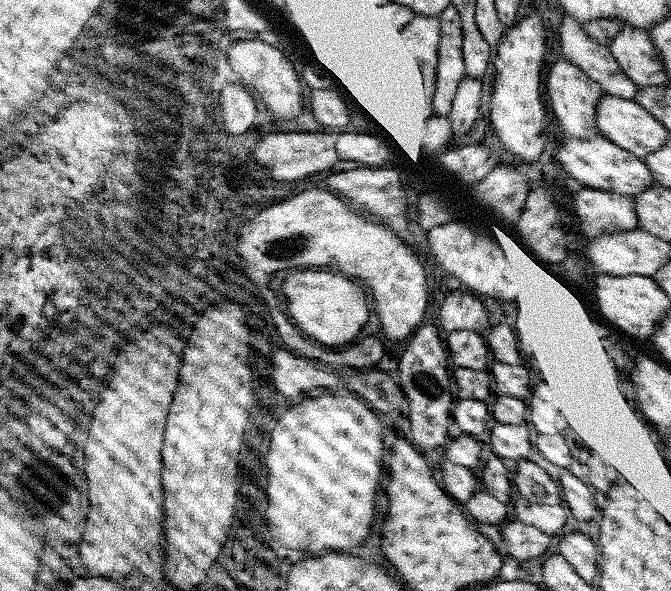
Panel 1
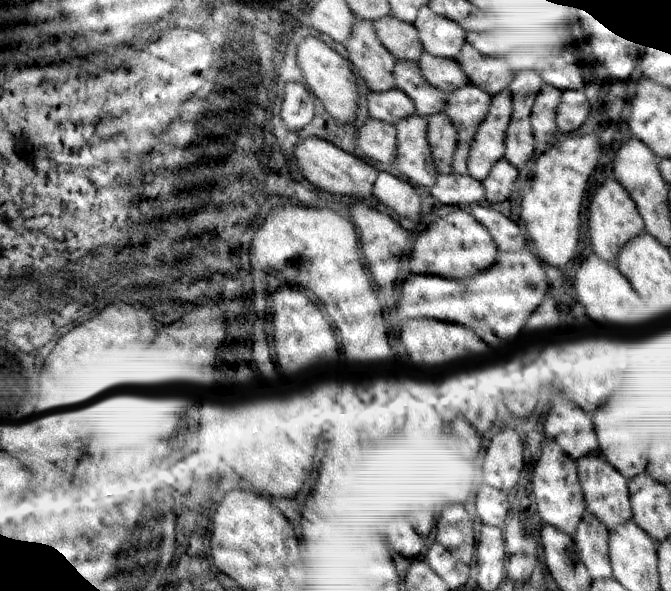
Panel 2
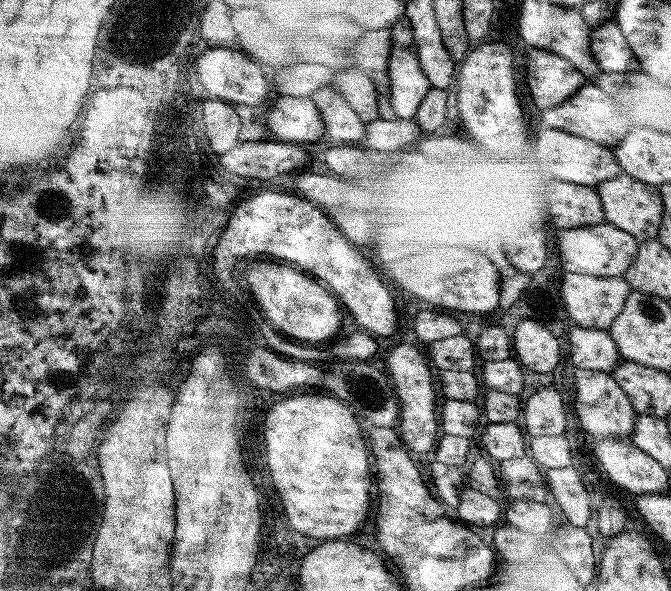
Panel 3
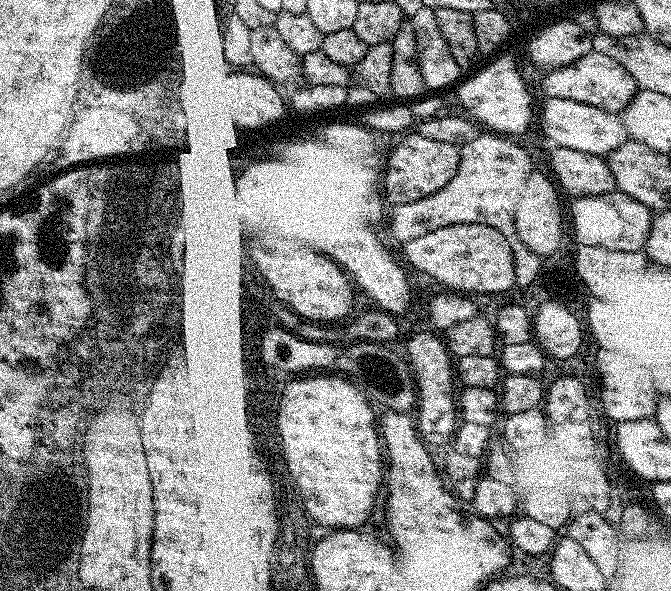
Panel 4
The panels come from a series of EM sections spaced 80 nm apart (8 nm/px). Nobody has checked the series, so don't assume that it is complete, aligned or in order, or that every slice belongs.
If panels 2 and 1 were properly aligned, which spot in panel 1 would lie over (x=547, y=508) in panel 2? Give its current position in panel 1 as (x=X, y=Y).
(x=647, y=407)

